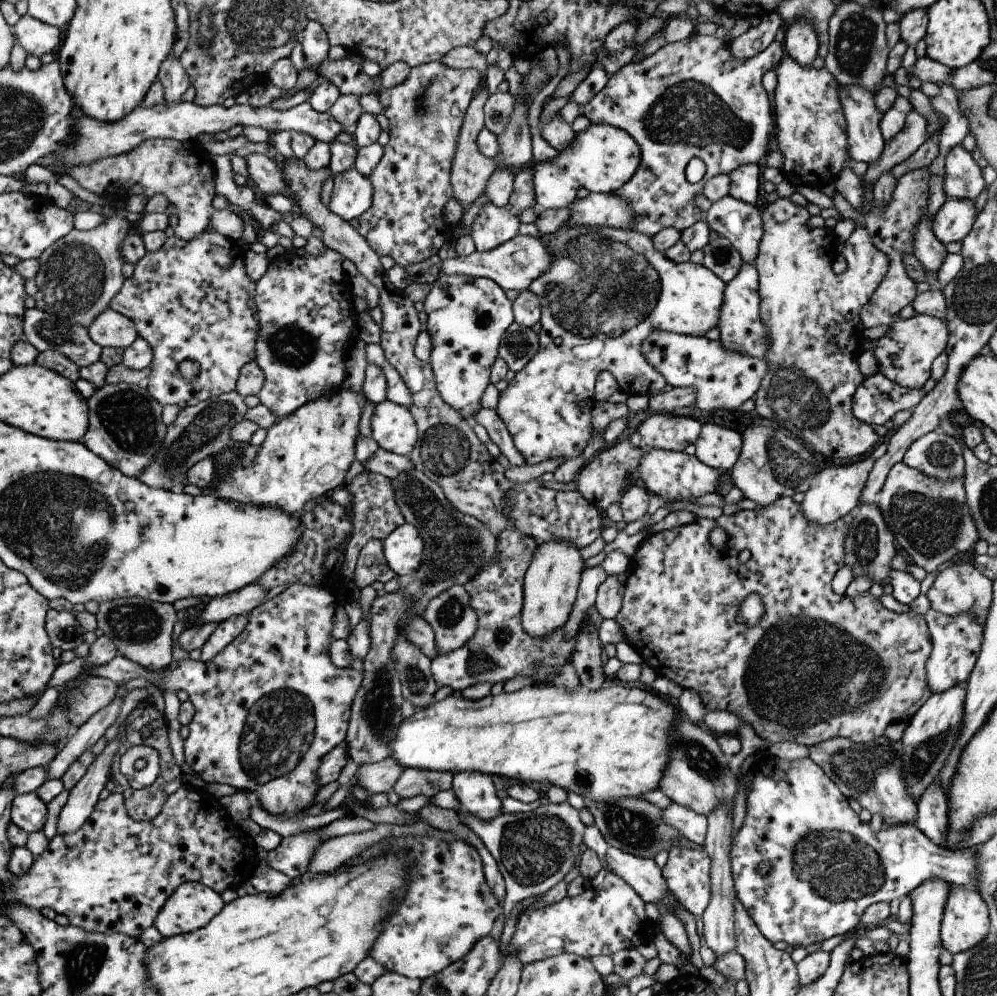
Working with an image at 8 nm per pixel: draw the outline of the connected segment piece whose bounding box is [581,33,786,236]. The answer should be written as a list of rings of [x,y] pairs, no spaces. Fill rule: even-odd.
[[[693,33],[690,38],[681,40],[680,42],[668,43],[660,48],[656,53],[647,58],[644,58],[637,64],[631,61],[626,66],[623,66],[618,72],[609,76],[606,86],[598,92],[596,96],[592,97],[590,102],[587,102],[582,108],[582,114],[586,115],[594,125],[610,125],[622,130],[625,130],[637,143],[641,150],[641,163],[636,174],[624,186],[621,186],[614,193],[620,195],[624,200],[627,200],[637,214],[636,220],[633,222],[633,230],[638,231],[644,235],[654,236],[666,227],[676,227],[679,231],[692,226],[696,221],[704,218],[704,213],[700,211],[694,204],[694,196],[703,192],[703,184],[719,174],[730,174],[734,169],[746,163],[762,163],[762,160],[769,154],[768,140],[771,134],[775,133],[775,122],[772,120],[772,104],[768,99],[768,93],[762,84],[762,77],[769,70],[775,69],[782,57],[786,54],[785,48],[781,39],[775,40],[767,46],[762,52],[756,56],[741,59],[736,58],[731,51],[730,42],[725,43],[724,40],[716,38],[713,35],[698,35]],[[692,158],[700,158],[706,165],[706,173],[699,183],[690,183],[686,179],[686,166]]]

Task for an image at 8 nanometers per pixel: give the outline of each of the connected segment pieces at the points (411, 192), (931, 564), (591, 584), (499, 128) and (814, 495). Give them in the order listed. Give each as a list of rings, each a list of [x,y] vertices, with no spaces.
[[[434,61],[412,67],[402,84],[378,93],[382,106],[387,108],[385,116],[390,122],[390,141],[369,174],[373,186],[372,204],[359,216],[357,231],[379,257],[390,256],[395,264],[412,266],[438,254],[446,242],[454,239],[453,230],[444,218],[446,203],[453,198],[451,166],[466,111],[476,90],[485,84],[485,76],[476,69],[451,69],[440,61]]]
[[[902,460],[890,469],[876,503],[894,535],[899,552],[927,573],[946,562],[958,561],[960,554],[970,552],[970,548],[981,540],[965,497],[962,477],[940,480],[910,468]]]
[[[601,564],[592,568],[584,568],[581,574],[577,599],[574,603],[572,612],[563,626],[567,639],[578,634],[579,628],[585,620],[587,610],[595,604],[597,590],[600,583],[608,578],[609,574],[602,568]]]
[[[509,92],[490,94],[486,99],[483,111],[485,114],[485,127],[496,135],[501,135],[507,124],[510,115],[515,107],[515,96]]]
[[[868,456],[858,462],[837,467],[823,467],[818,471],[805,492],[804,501],[801,503],[803,513],[814,524],[830,524],[843,516],[854,513],[856,506],[861,502],[861,494],[866,486],[875,458]]]

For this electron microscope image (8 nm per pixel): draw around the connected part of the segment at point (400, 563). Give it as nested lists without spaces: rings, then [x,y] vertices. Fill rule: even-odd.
[[[405,522],[381,541],[386,560],[396,575],[419,569],[426,542],[413,524]]]

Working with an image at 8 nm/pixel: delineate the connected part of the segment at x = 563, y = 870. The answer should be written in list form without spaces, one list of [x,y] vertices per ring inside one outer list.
[[[452,789],[442,790],[440,794],[431,797],[428,805],[444,810],[454,809],[452,811],[462,815],[466,825],[475,832],[475,838],[484,843],[496,860],[506,889],[503,902],[504,925],[518,902],[538,894],[544,895],[547,890],[556,886],[572,870],[583,852],[580,846],[586,826],[578,816],[579,812],[568,802],[544,804],[523,813],[498,813],[490,820],[470,816],[465,810],[461,812]]]

